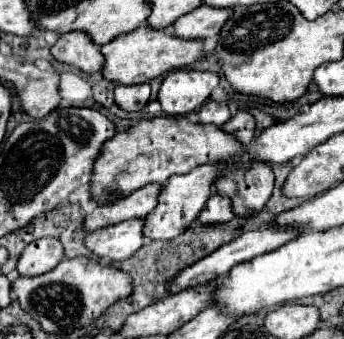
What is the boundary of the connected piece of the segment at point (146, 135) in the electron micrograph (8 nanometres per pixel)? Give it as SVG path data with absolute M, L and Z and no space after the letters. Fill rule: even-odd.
M151 118L141 120L125 132L117 132L97 156L93 164L91 178L91 200L97 204L105 204L111 196L125 196L137 188L143 188L151 182L165 184L173 174L187 174L199 164L221 162L223 158L237 158L243 152L243 144L233 136L223 132L217 126L197 124L189 118Z

